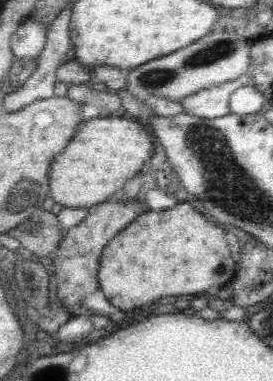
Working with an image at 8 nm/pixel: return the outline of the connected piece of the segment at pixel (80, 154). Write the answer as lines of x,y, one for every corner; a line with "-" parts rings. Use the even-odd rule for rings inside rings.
112,113
103,118
90,118
81,122
78,127
79,135
75,134
73,141
63,149
61,155
57,155
50,163
49,186
50,197
54,204
62,205
63,208
91,208
109,201
119,194
125,187
125,183
133,179
151,159
154,150
155,139
150,129
142,120
131,119
126,115

